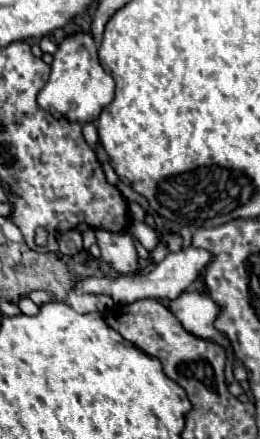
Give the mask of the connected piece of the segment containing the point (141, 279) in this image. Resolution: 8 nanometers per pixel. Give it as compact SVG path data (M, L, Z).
M187 247L181 249L177 253L167 253L167 257L147 275L127 275L127 277L117 277L117 279L97 279L97 277L89 277L83 279L75 293L107 293L111 295L111 299L117 305L129 305L137 299L147 299L147 297L159 297L159 299L175 299L179 297L207 267L207 263L211 261L211 253L207 249L199 249L199 247Z

